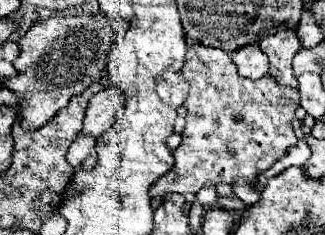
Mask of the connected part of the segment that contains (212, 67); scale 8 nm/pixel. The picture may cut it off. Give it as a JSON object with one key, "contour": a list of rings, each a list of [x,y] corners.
{"contour":[[[196,45],[188,49],[186,63],[182,67],[184,79],[190,83],[190,93],[184,105],[188,107],[186,129],[182,131],[182,145],[174,149],[174,167],[154,183],[150,189],[152,197],[162,197],[166,193],[198,193],[204,185],[228,183],[234,185],[238,177],[248,181],[258,181],[258,177],[268,171],[276,161],[280,161],[292,147],[296,147],[298,139],[292,127],[294,111],[300,107],[300,93],[294,87],[280,85],[274,77],[264,75],[258,81],[250,81],[238,75],[234,61],[226,51],[214,47]]]}

